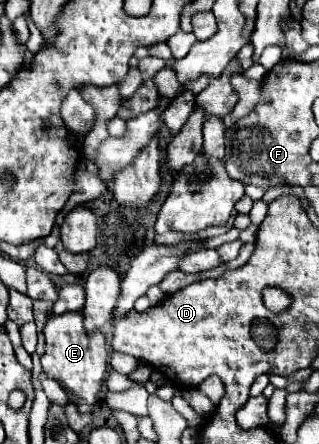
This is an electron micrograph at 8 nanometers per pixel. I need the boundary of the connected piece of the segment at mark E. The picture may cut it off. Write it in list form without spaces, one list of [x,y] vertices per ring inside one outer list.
[[[66,313],[48,317],[44,337],[46,337],[46,353],[42,355],[44,373],[64,387],[64,391],[68,393],[68,401],[74,403],[80,413],[90,413],[98,401],[109,366],[104,335],[98,331],[86,335],[86,329],[82,325],[82,313]]]

